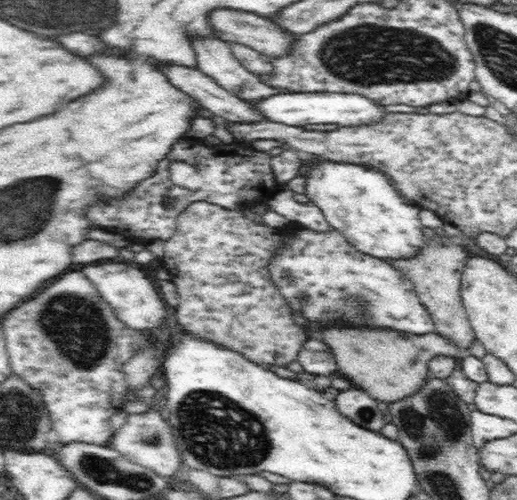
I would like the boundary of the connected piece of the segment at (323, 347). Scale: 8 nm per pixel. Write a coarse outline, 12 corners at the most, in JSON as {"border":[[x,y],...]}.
{"border":[[308,340],[297,361],[310,374],[333,376],[331,348]]}

